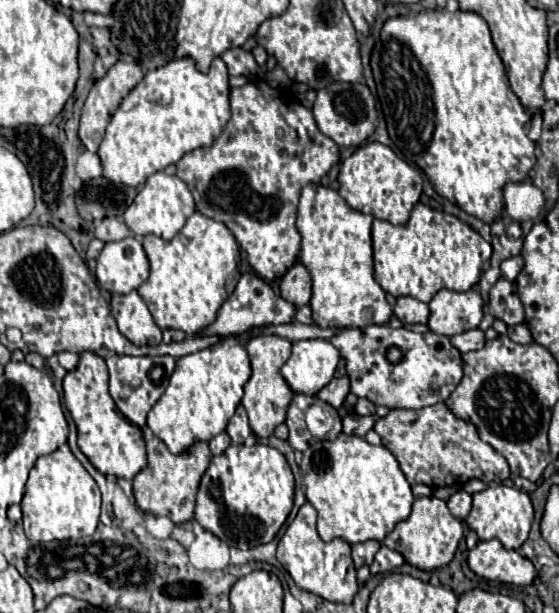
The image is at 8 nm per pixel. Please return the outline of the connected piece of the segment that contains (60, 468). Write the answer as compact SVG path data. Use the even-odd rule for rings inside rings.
M68 444L60 446L48 456L40 456L30 470L26 492L20 502L24 514L24 532L28 540L76 540L90 536L96 530L100 516L100 490L94 478L84 470Z

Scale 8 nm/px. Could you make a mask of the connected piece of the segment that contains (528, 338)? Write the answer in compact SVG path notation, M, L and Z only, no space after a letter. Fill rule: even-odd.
M526 324L510 326L510 328L508 328L508 336L510 336L512 342L518 342L518 344L530 344L530 342L532 342L532 334L530 334L530 330L526 328Z

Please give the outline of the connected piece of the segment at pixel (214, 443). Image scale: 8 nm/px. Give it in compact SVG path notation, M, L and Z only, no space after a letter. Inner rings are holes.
M222 432L222 434L218 434L216 438L212 438L212 440L208 442L208 446L210 446L210 452L212 452L214 456L218 456L218 454L222 454L222 452L230 446L230 436L228 436L226 432Z

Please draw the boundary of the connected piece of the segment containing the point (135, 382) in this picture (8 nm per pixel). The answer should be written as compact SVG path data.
M114 354L106 358L106 366L110 372L110 396L114 398L118 410L136 426L146 426L146 414L164 394L168 380L174 372L176 360L172 356L126 356Z

